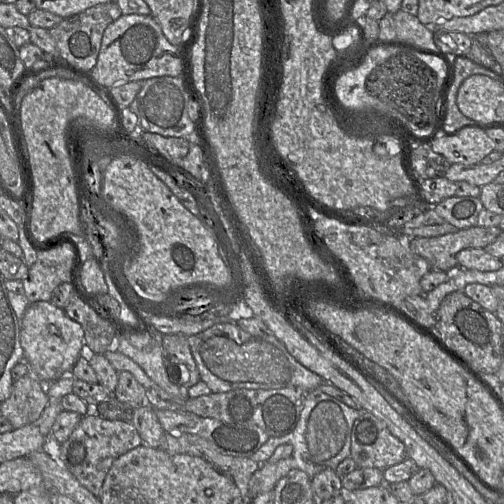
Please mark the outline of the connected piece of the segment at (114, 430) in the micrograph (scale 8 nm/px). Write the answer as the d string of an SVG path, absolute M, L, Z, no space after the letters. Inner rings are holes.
M88 405L87 415L82 417L65 442L55 445L54 451L56 460L67 468L82 486L100 498L104 479L114 460L142 444L132 422L103 419L98 416L96 405Z

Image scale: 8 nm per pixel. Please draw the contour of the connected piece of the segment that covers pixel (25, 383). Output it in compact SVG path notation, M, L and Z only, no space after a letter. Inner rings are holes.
M29 373L14 381L10 397L1 403L1 415L18 429L37 423L48 401L44 382Z

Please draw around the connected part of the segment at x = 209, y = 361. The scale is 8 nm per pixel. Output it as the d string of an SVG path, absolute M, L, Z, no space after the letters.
M218 323L200 333L187 337L187 341L189 343L192 356L196 362L196 365L199 371L200 380L203 381L209 387L211 393L224 393L224 392L229 392L235 389L270 390L270 389L280 389L280 388L285 388L285 387L301 387L305 390L313 390L313 389L316 389L319 385L321 385L324 382L321 376L310 371L301 363L299 363L287 351L285 345L280 340L278 340L273 334L268 334L268 336L253 336L243 331L242 329L240 329L237 324Z

